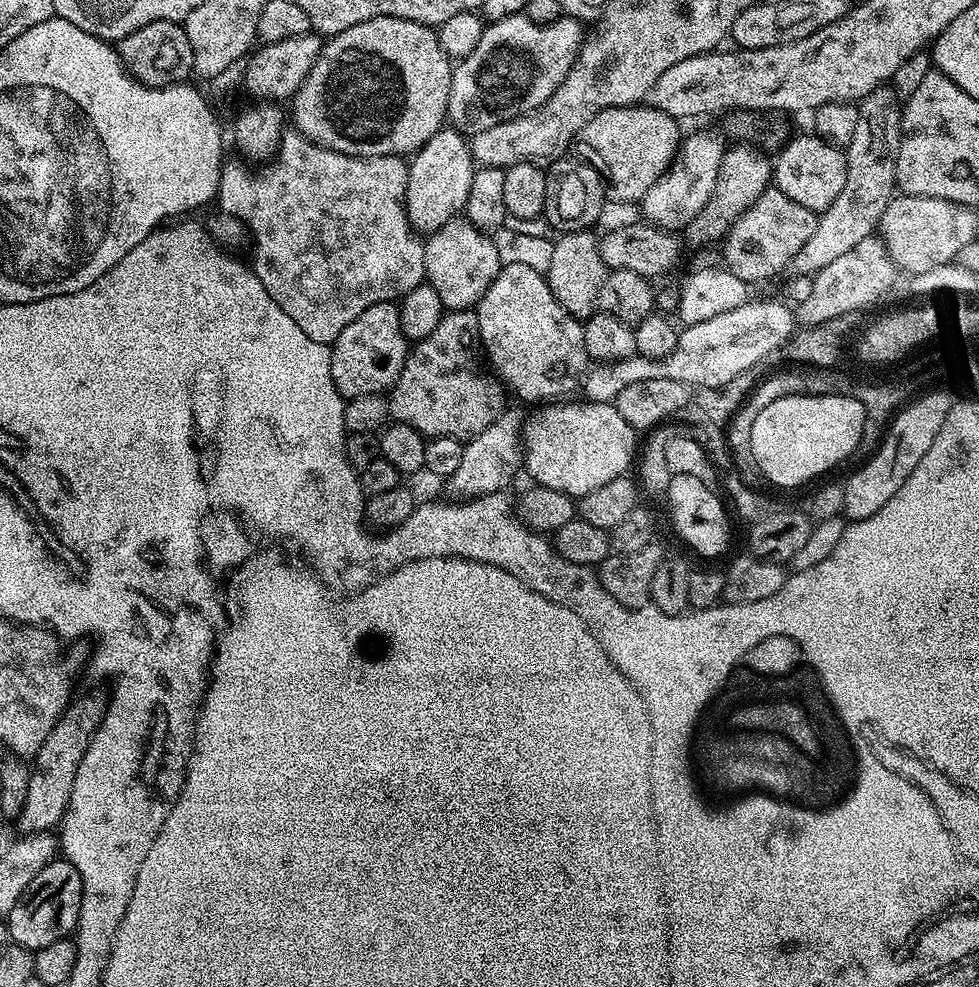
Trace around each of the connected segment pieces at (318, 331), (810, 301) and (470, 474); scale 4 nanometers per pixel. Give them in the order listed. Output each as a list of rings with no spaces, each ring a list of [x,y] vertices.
[[[288,130],[280,137],[280,149],[271,160],[267,161],[265,168],[268,169],[265,172],[255,172],[254,169],[247,168],[247,166],[252,166],[239,159],[236,160],[229,159],[220,172],[219,211],[225,216],[236,216],[244,224],[247,235],[250,237],[250,243],[252,242],[252,260],[250,259],[252,273],[260,279],[262,286],[266,286],[270,298],[274,298],[274,302],[278,302],[278,306],[282,306],[282,310],[286,310],[286,314],[290,314],[290,318],[294,318],[294,326],[298,326],[298,330],[302,330],[302,334],[306,334],[306,338],[314,338],[314,342],[322,342],[330,346],[338,338],[338,334],[342,334],[342,330],[346,330],[346,326],[350,326],[350,322],[354,322],[354,318],[358,318],[358,314],[362,314],[362,310],[366,310],[378,302],[387,300],[398,302],[403,296],[410,294],[410,290],[414,290],[414,286],[425,283],[424,240],[409,224],[408,210],[404,200],[409,165],[409,161],[405,157],[363,157],[338,154],[334,150],[310,142],[301,132]]]
[[[870,235],[858,242],[851,250],[846,250],[837,260],[824,266],[822,270],[813,273],[813,286],[809,297],[798,304],[794,310],[794,316],[799,325],[810,327],[818,325],[826,320],[847,317],[850,312],[856,312],[868,307],[870,304],[878,301],[882,294],[886,293],[900,278],[900,271],[893,262],[892,257],[884,249],[884,242],[877,235]]]
[[[512,406],[505,407],[504,413],[482,434],[467,441],[462,450],[462,463],[452,476],[447,477],[446,484],[456,498],[485,496],[491,492],[504,492],[512,484],[516,471],[521,471],[524,463],[522,433],[524,431],[525,413],[520,413]]]

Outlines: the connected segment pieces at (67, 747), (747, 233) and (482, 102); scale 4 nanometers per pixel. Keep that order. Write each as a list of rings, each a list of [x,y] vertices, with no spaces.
[[[103,695],[79,696],[64,709],[54,730],[46,734],[46,742],[42,742],[42,746],[36,751],[36,765],[33,763],[30,768],[30,790],[26,790],[26,806],[22,806],[18,821],[21,833],[52,832],[68,811],[70,794],[74,790],[74,778],[78,778],[78,766],[102,722],[106,707]]]
[[[769,186],[766,191],[728,227],[728,235],[723,237],[723,267],[729,268],[738,278],[742,278],[750,286],[756,286],[759,280],[768,280],[787,269],[792,263],[794,254],[810,242],[816,229],[817,213],[806,210],[806,206],[798,206],[794,198],[786,198],[782,190]]]
[[[522,14],[515,16],[507,16],[502,20],[493,20],[487,25],[482,34],[482,42],[478,42],[478,46],[474,46],[474,54],[470,54],[466,59],[459,61],[452,69],[452,81],[450,82],[450,102],[448,103],[448,120],[451,127],[456,131],[463,134],[473,134],[482,130],[489,130],[490,126],[496,126],[499,123],[506,122],[507,120],[514,119],[516,116],[526,115],[543,106],[548,99],[554,94],[562,82],[570,73],[571,67],[576,62],[576,55],[580,52],[580,45],[586,39],[586,31],[576,20],[571,20],[571,15],[565,14],[559,20],[552,20],[549,24],[539,24],[530,18],[526,18]]]

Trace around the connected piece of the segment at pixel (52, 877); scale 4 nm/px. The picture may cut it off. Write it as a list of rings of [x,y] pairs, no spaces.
[[[52,860],[45,868],[38,870],[38,878],[34,878],[34,882],[26,886],[14,910],[6,914],[11,943],[35,950],[42,946],[50,946],[50,942],[67,940],[75,933],[81,910],[82,874],[78,874],[78,870],[74,870],[74,866],[68,860]]]

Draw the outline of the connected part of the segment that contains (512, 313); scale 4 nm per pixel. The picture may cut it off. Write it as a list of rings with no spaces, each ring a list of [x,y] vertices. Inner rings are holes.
[[[503,265],[474,311],[478,318],[480,342],[486,353],[487,363],[511,395],[513,392],[520,400],[548,402],[553,398],[563,397],[560,395],[570,391],[575,384],[577,387],[578,378],[585,375],[590,361],[586,354],[583,323],[569,314],[560,305],[558,298],[554,298],[545,273],[530,270],[530,266]],[[560,367],[568,368],[568,372],[556,372]]]

